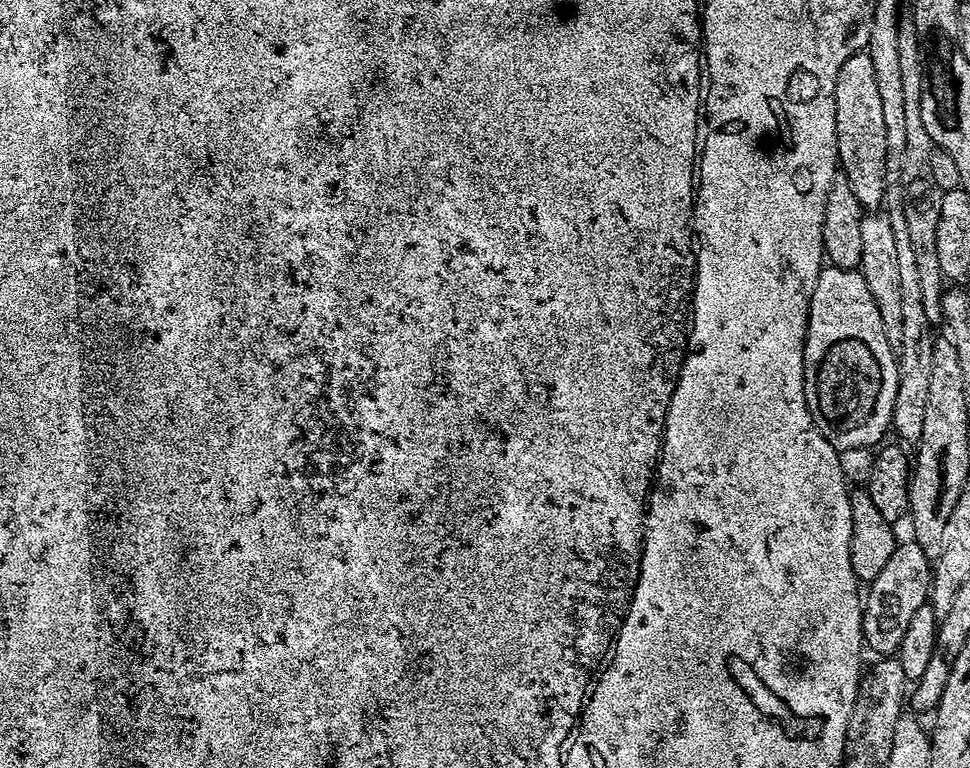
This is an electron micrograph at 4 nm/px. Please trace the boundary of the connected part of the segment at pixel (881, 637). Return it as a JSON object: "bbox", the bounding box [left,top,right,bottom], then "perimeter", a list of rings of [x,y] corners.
{"bbox":[862,538,933,658],"perimeter":[[[908,538],[906,542],[897,543],[894,554],[886,562],[886,567],[878,573],[878,578],[870,581],[866,595],[862,600],[864,610],[864,643],[873,648],[880,658],[888,658],[899,653],[902,638],[918,606],[929,603],[932,587],[933,561],[918,546],[916,541]]]}

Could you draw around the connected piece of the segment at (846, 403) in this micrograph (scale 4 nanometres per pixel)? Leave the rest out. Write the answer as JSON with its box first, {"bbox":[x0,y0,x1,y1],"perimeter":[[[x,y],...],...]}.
{"bbox":[804,268,899,450],"perimeter":[[[821,268],[808,307],[804,393],[822,438],[837,450],[879,445],[892,426],[899,369],[897,353],[882,326],[882,314],[878,314],[866,278],[855,268]]]}

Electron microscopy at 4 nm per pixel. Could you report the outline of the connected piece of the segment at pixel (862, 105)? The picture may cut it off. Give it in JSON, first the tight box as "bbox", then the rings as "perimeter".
{"bbox":[834,51,886,209],"perimeter":[[[867,51],[846,58],[842,70],[838,70],[838,82],[834,86],[834,122],[838,134],[839,171],[850,182],[863,208],[879,209],[886,194],[886,122],[882,118],[882,97],[878,91],[878,77],[874,75],[874,62],[870,62]]]}

